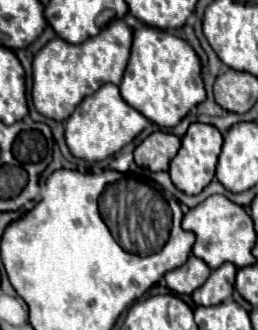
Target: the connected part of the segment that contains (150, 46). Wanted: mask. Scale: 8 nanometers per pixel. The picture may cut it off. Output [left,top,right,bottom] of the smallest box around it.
[120,27,206,127]

